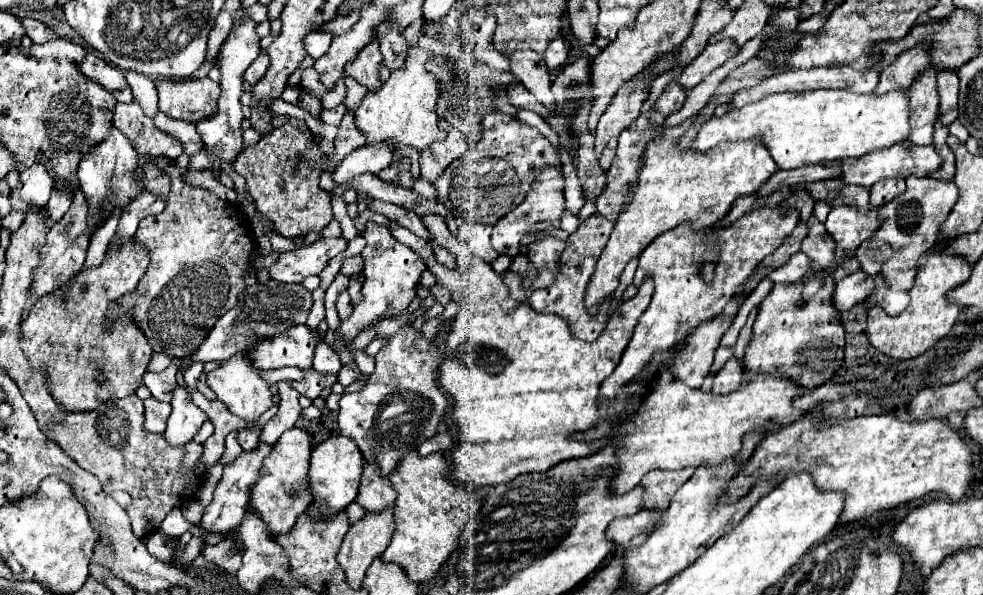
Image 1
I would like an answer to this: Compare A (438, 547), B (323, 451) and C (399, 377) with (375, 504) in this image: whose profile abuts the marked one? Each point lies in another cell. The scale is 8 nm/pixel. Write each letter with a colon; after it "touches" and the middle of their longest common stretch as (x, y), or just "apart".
A: touches (392, 490)
B: touches (359, 481)
C: touches (378, 467)

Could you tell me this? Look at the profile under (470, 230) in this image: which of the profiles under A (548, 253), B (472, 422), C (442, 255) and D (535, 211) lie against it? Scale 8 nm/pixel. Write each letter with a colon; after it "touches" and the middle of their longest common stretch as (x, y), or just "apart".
A: apart
B: touches (473, 253)
C: apart
D: touches (491, 243)

